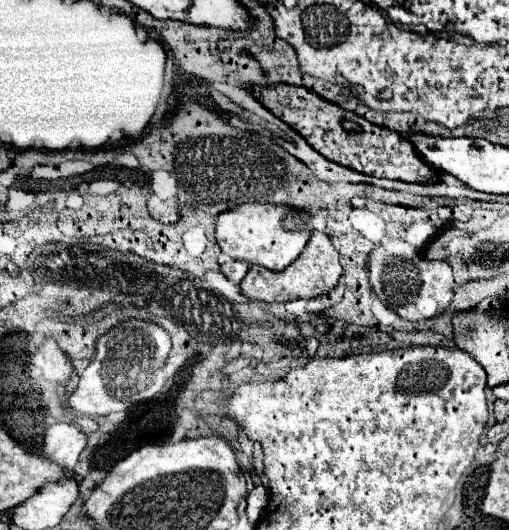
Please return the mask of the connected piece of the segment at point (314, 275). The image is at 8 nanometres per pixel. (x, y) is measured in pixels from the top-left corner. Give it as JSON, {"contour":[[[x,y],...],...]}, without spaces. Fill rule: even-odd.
{"contour":[[[313,231],[305,253],[301,253],[301,257],[297,257],[297,261],[293,261],[293,265],[289,265],[289,269],[285,269],[281,273],[273,273],[269,269],[251,265],[249,273],[245,275],[245,279],[241,281],[239,287],[247,299],[265,301],[265,303],[283,303],[283,301],[295,301],[295,299],[309,299],[309,297],[317,297],[321,293],[331,291],[337,285],[341,273],[343,273],[343,269],[339,263],[339,251],[333,247],[333,243],[327,235]]]}

